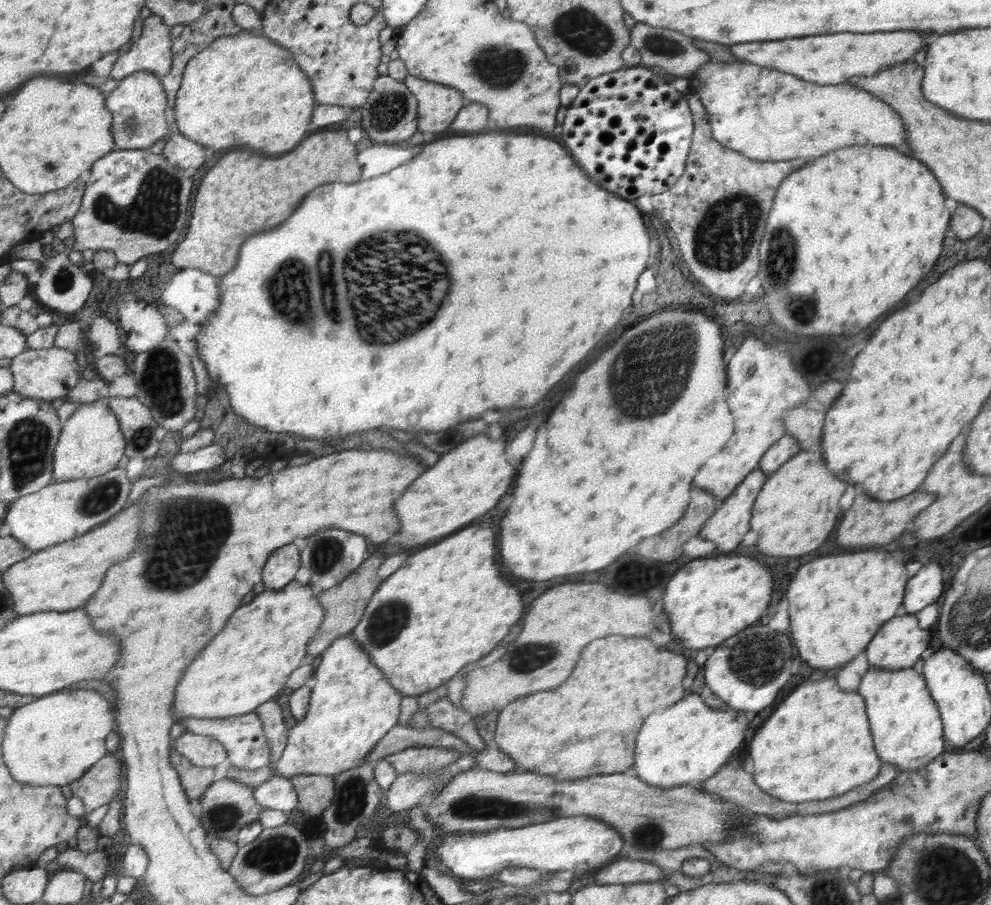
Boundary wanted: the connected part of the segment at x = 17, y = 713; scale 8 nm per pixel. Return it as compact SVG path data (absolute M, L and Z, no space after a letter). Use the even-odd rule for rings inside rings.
M64 689L16 709L9 718L5 759L14 778L34 786L66 786L109 755L109 734L118 728L112 701L92 689Z

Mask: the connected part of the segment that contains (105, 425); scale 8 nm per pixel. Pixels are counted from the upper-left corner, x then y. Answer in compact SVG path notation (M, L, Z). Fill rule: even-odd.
M101 398L84 403L68 423L55 454L54 482L68 482L80 478L98 478L116 470L120 460L127 456L128 439L122 430L121 419L113 411L111 399Z

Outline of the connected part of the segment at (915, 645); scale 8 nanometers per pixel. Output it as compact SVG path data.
M898 614L894 622L886 622L877 631L878 638L865 652L869 665L877 669L912 668L930 642L930 632L918 627L914 614Z

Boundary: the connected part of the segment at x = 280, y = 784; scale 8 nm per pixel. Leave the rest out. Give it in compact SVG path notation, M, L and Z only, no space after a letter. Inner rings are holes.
M279 774L264 780L260 786L254 789L252 796L263 807L282 810L287 814L297 808L298 804L295 785L290 779Z

